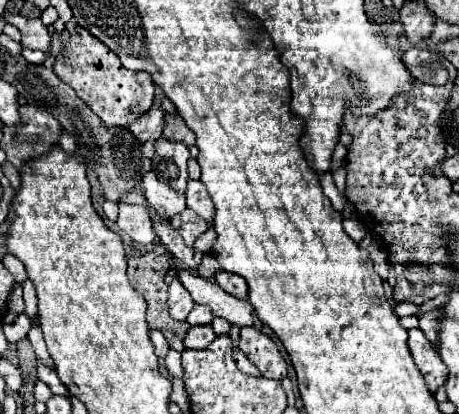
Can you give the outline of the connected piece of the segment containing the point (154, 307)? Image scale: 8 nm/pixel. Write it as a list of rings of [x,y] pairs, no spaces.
[[[156,244],[154,250],[142,254],[142,256],[134,256],[128,260],[128,278],[130,278],[130,284],[136,292],[140,292],[148,304],[148,312],[146,312],[146,322],[150,329],[170,330],[172,334],[176,334],[180,340],[186,338],[186,330],[190,328],[190,324],[184,321],[174,320],[168,314],[168,306],[166,306],[166,290],[168,290],[168,284],[172,282],[176,274],[176,268],[174,268],[174,258],[166,252],[166,248],[162,244]]]

